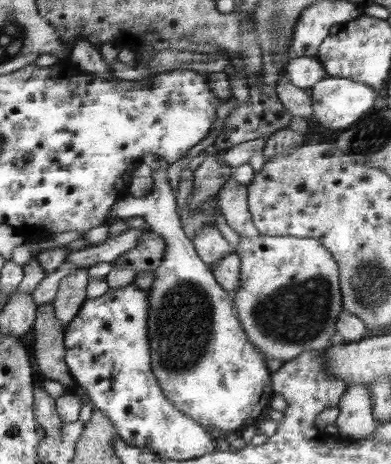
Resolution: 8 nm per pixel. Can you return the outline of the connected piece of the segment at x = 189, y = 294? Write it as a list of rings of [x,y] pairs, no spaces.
[[[155,156],[155,159],[156,168],[152,170],[152,188],[149,190],[150,194],[144,196],[144,198],[133,198],[125,193],[123,196],[116,199],[116,204],[114,204],[113,209],[110,210],[109,216],[119,218],[120,220],[140,217],[143,219],[144,225],[147,226],[147,229],[150,232],[155,233],[160,239],[164,239],[165,241],[164,257],[162,257],[161,264],[154,270],[154,280],[152,280],[152,284],[150,284],[148,290],[148,337],[152,373],[155,375],[157,382],[160,383],[161,390],[164,391],[164,394],[168,397],[172,406],[182,412],[182,415],[189,416],[194,422],[208,430],[212,428],[214,428],[214,430],[220,430],[223,435],[235,433],[246,434],[246,432],[251,431],[254,428],[256,418],[258,418],[260,414],[264,414],[264,411],[268,408],[266,404],[268,404],[268,400],[270,400],[270,396],[272,396],[272,390],[270,390],[270,372],[266,370],[267,362],[264,362],[264,356],[260,354],[260,350],[249,341],[248,335],[245,334],[240,319],[237,318],[231,296],[217,283],[217,280],[214,279],[213,272],[210,272],[205,262],[202,262],[201,257],[197,254],[196,248],[193,246],[193,242],[190,240],[189,236],[185,234],[185,231],[182,228],[180,215],[177,213],[175,192],[168,185],[169,180],[168,176],[166,176],[166,169],[169,164],[166,164],[166,162],[164,162],[162,158],[158,158],[158,156]]]

